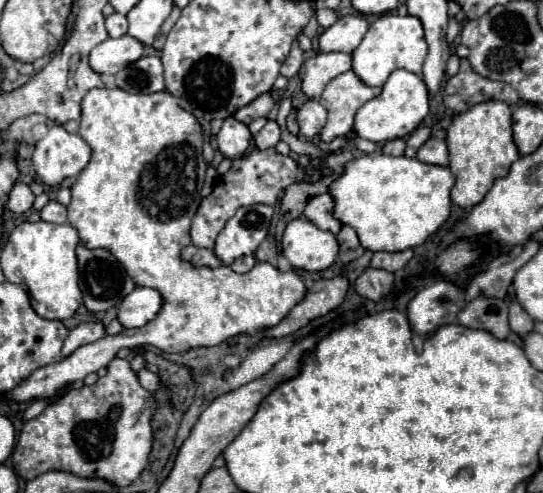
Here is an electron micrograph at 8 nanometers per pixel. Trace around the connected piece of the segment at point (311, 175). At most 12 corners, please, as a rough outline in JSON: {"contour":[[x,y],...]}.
{"contour":[[253,149],[201,201],[193,245],[213,249],[239,207],[275,205],[327,169]]}

